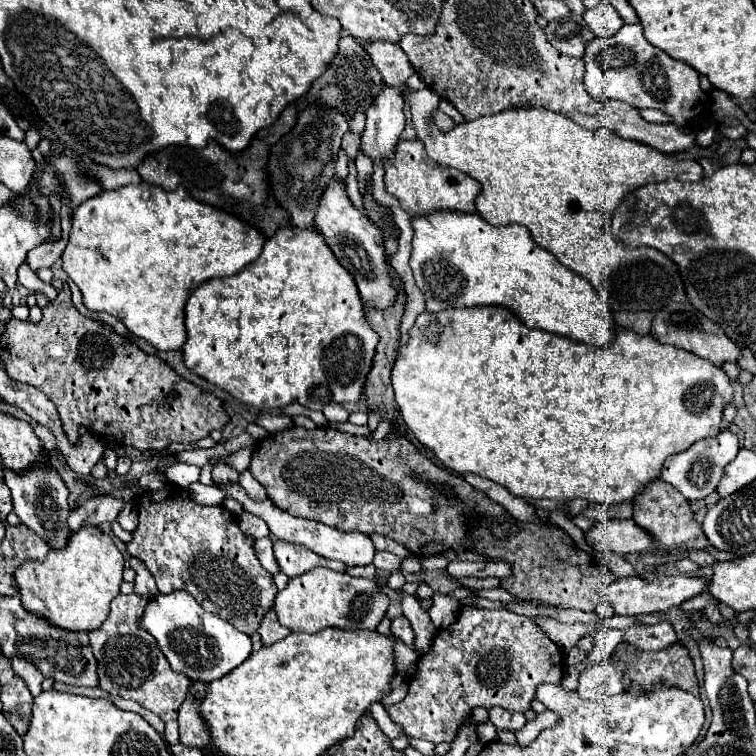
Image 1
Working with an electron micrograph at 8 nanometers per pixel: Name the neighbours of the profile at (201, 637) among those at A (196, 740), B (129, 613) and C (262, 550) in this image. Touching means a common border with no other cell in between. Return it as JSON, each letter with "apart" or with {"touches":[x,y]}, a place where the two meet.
{"A":{"touches":[200,681]},"B":{"touches":[158,646]},"C":"apart"}

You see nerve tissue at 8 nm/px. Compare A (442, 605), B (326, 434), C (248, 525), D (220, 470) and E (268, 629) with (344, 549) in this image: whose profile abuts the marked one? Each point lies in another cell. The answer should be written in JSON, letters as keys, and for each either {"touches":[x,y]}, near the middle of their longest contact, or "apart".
{"A":"apart","B":{"touches":[315,519]},"C":{"touches":[265,522]},"D":{"touches":[228,484]},"E":"apart"}

